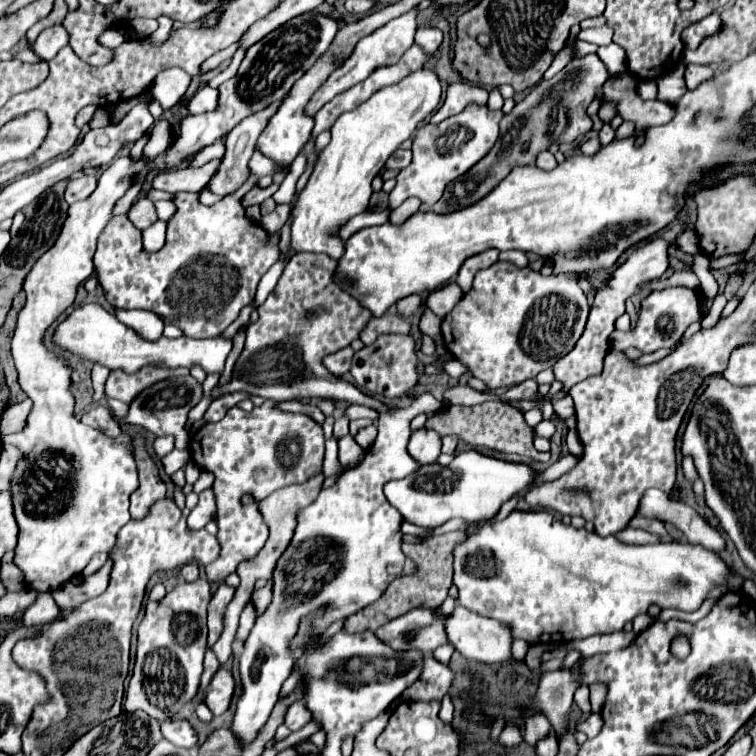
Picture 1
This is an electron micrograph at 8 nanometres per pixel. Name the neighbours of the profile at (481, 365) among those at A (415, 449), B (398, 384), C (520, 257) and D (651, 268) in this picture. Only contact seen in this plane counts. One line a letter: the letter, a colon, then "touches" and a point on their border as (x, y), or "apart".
A: apart
B: apart
C: touches (514, 263)
D: touches (577, 340)

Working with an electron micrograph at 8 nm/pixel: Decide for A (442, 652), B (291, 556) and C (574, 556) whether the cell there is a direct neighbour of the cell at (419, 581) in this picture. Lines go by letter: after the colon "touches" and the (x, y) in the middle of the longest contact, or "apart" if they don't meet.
A: apart
B: touches (392, 581)
C: touches (453, 557)

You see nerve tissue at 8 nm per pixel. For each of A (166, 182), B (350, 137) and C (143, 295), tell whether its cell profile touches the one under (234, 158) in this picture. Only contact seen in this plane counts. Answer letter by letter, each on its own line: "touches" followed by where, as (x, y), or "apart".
A: touches (213, 174)
B: apart
C: touches (237, 189)

